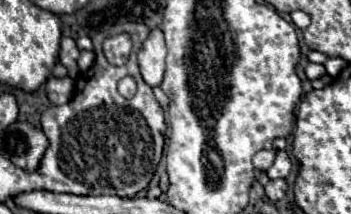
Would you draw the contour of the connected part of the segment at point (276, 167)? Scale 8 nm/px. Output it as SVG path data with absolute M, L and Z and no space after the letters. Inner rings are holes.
M278 150L278 156L266 174L268 174L268 178L286 178L290 168L292 168L292 162L290 162L290 156L286 154L286 150Z

